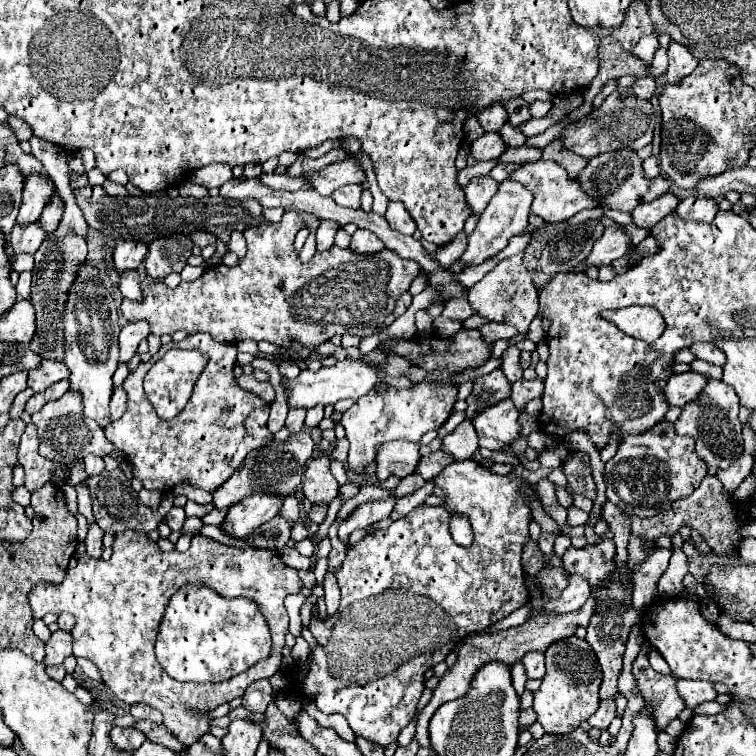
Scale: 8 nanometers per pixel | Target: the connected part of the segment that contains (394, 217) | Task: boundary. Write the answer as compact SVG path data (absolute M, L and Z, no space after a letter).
M390 201L388 203L386 221L392 229L396 229L404 235L412 235L416 231L416 223L412 223L412 217L408 215L408 211L404 209L404 205L400 201Z

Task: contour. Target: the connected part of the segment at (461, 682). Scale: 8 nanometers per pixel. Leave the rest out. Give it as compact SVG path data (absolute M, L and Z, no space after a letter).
M590 597L578 611L572 611L568 615L560 615L560 617L540 617L540 619L534 619L534 621L526 621L524 625L520 627L514 627L514 629L506 629L506 631L494 631L494 633L474 633L474 635L468 635L460 649L458 649L458 661L444 673L444 677L438 681L438 687L434 689L432 693L432 699L428 701L428 705L420 711L418 715L418 721L416 721L416 733L414 733L414 739L418 741L420 747L428 747L432 749L432 743L430 743L430 737L428 737L428 723L432 719L432 715L436 713L436 709L446 703L446 701L452 701L452 699L458 699L458 697L464 697L468 691L470 691L470 683L476 675L476 671L490 663L490 661L500 661L508 667L512 667L516 661L520 661L524 657L524 653L528 651L546 651L550 643L554 643L556 639L564 639L568 635L574 635L576 627L578 625L588 625L590 623L590 617L592 617L592 611L594 611L594 599Z

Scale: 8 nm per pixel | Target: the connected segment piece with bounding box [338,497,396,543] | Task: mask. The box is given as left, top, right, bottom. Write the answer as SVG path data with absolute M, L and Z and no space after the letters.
M390 497L390 499L380 499L380 501L370 501L370 503L364 503L360 507L356 507L350 517L346 519L346 523L342 523L338 527L338 537L342 543L348 543L348 537L352 531L356 529L364 529L368 527L370 523L376 523L380 519L386 519L390 515L390 511L394 509L396 505L396 497Z

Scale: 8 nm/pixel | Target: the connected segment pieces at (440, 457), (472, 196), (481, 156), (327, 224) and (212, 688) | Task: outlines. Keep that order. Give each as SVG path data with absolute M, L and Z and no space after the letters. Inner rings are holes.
M436 451L436 453L430 453L430 455L422 457L416 471L428 481L428 479L434 479L446 465L450 465L454 461L456 461L454 455L450 455L446 451Z
M476 177L464 189L466 205L476 215L476 213L484 211L484 207L490 203L490 199L494 197L496 191L498 191L498 183L494 179L490 179L490 177Z
M484 133L482 137L474 139L470 145L470 151L476 157L476 161L498 159L504 149L506 149L506 145L504 145L500 133Z
M322 221L320 227L316 229L316 251L326 251L328 247L334 245L334 233L340 225L332 221Z
M124 531L116 535L110 561L92 559L80 555L76 567L68 567L60 585L36 583L30 593L30 607L34 619L42 619L46 613L70 613L76 617L72 629L74 655L90 659L102 673L102 681L114 691L118 699L128 705L146 703L164 715L162 725L186 747L198 741L210 731L210 719L200 717L194 723L186 723L186 709L210 711L234 697L242 697L246 687L262 677L272 677L280 669L280 651L284 647L284 635L288 633L288 615L284 599L290 593L298 593L302 583L298 571L284 565L278 551L268 549L234 549L220 545L218 541L200 533L192 535L192 545L186 553L164 553L146 535L136 531ZM188 583L202 583L220 593L222 597L244 597L258 605L264 615L274 651L266 661L256 663L248 671L220 683L180 683L164 673L156 663L154 641L164 607L168 599Z

